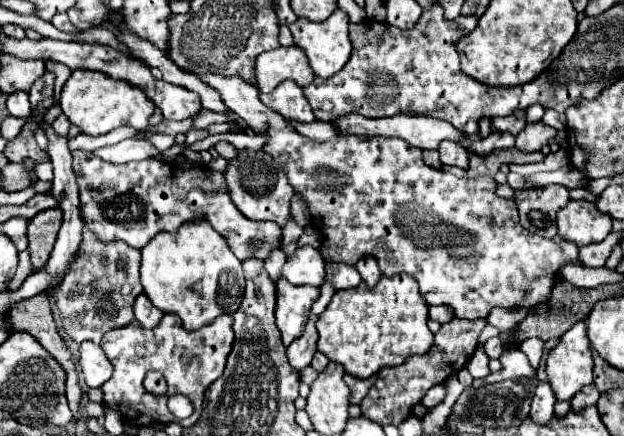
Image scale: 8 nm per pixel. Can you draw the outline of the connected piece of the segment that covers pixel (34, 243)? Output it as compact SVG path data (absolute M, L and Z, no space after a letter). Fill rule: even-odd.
M46 209L46 211L38 213L38 217L30 219L28 251L32 257L34 271L40 271L42 265L46 265L60 225L62 225L62 209Z

